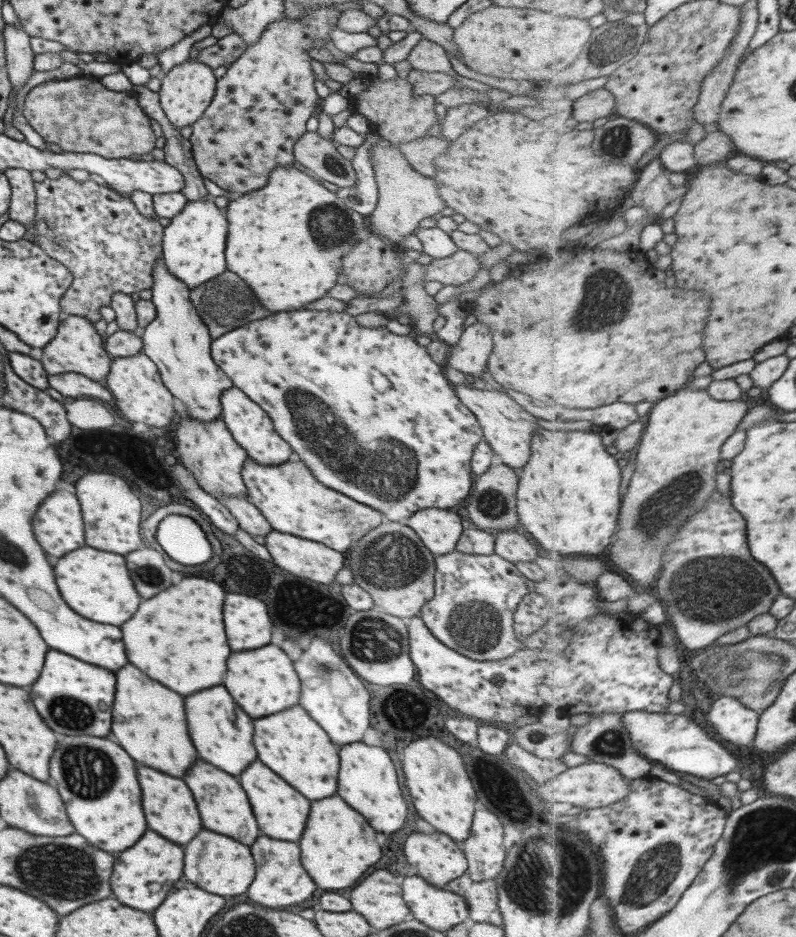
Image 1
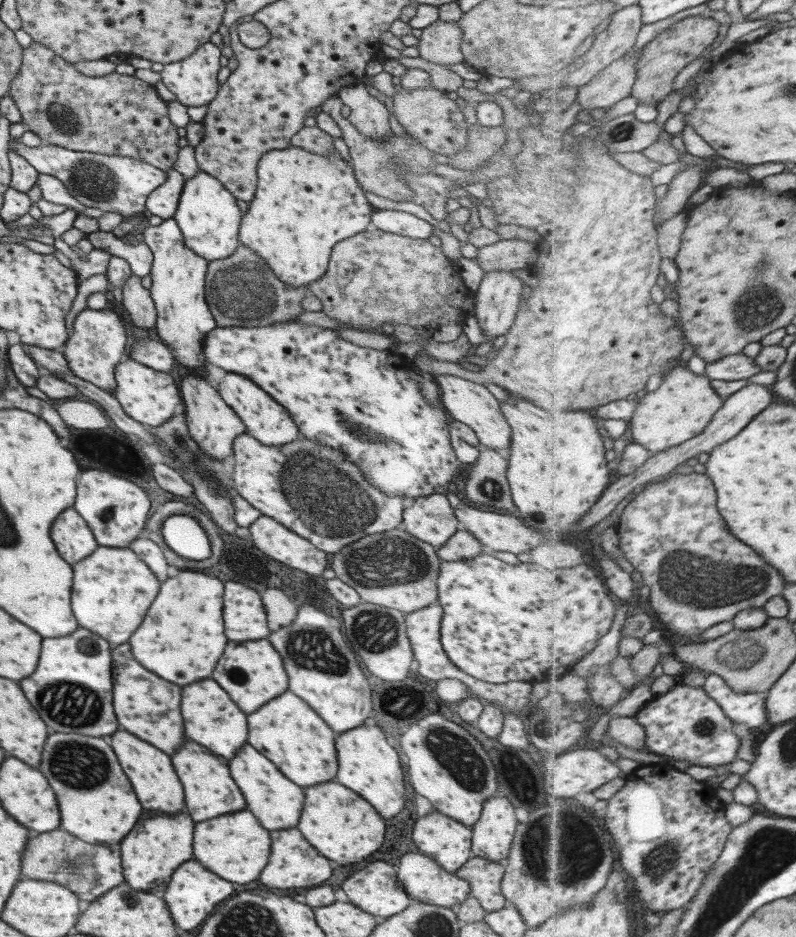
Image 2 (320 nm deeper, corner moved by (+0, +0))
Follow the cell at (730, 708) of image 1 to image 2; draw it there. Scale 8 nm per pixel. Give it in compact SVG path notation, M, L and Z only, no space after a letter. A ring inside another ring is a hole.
M704 673L703 687L724 708L726 715L739 724L759 728L767 722L768 708L766 695L758 692L740 693L717 673Z

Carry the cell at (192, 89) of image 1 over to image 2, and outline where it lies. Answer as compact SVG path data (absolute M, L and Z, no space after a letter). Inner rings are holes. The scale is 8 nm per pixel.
M210 41L200 44L191 55L174 63L164 64L159 72L161 82L170 90L175 100L183 106L203 106L207 104L215 95L218 89L217 72L224 63L223 56L219 53L219 48Z

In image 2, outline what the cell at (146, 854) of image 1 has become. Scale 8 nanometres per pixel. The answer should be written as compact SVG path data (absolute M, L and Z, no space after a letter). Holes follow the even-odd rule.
M155 814L141 818L131 832L121 840L121 868L125 882L133 890L153 890L169 882L169 876L179 867L181 862L191 860L191 834L193 834L193 822L187 814Z

